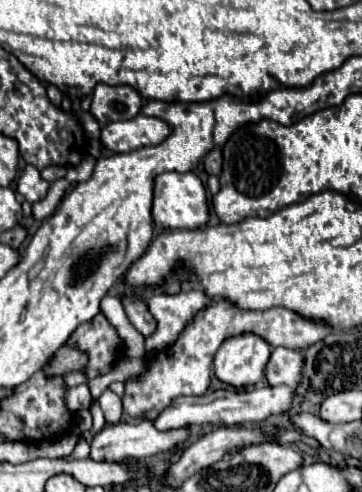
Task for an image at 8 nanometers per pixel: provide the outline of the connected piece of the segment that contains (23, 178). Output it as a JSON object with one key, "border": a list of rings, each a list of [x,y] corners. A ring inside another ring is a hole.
{"border":[[[26,166],[22,171],[18,181],[16,191],[22,194],[30,204],[42,200],[50,188],[50,182],[42,180],[40,172],[34,166]]]}

